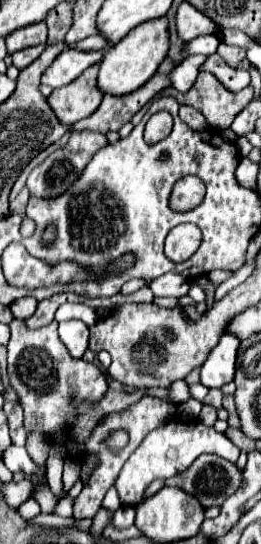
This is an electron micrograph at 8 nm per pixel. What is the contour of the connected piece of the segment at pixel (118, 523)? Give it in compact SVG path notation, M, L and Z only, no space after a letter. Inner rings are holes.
M120 506L120 508L114 512L112 526L114 526L114 528L128 528L128 526L134 526L134 512L136 512L134 506Z

